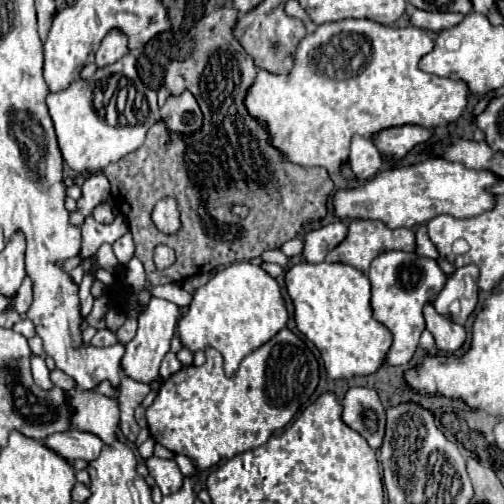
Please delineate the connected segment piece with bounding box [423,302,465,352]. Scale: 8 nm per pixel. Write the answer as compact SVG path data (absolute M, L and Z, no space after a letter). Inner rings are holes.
M429 302L423 308L425 314L425 322L427 322L427 330L433 334L435 344L439 350L443 352L455 352L463 346L465 342L465 330L461 324L457 324L455 320L449 320L447 316L441 316L433 304Z

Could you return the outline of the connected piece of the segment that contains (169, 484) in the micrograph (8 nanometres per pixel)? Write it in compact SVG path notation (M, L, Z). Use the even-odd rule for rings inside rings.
M151 456L151 458L145 460L145 466L147 466L149 474L155 478L155 482L161 488L163 496L173 494L181 488L183 474L181 474L179 466L175 464L175 460L163 460L163 458Z

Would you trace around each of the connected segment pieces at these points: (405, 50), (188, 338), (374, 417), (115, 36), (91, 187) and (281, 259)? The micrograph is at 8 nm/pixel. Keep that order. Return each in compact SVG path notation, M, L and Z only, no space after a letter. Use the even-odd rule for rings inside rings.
M339 20L339 22L321 24L321 26L315 28L313 34L307 34L299 42L299 46L297 46L297 50L293 54L293 68L287 74L273 74L273 72L265 72L265 70L257 72L257 78L249 86L249 92L245 96L245 108L247 108L249 116L253 116L269 132L269 144L273 144L273 148L277 148L291 164L297 164L297 166L303 166L303 168L321 166L329 174L333 174L333 172L339 172L341 166L347 162L347 158L349 158L349 144L351 144L351 138L355 134L359 134L359 136L363 136L367 140L373 140L377 136L377 132L381 132L385 128L407 126L407 124L433 130L433 128L443 128L443 126L455 122L463 114L463 110L467 106L467 86L463 82L459 82L459 80L439 78L439 76L421 72L417 68L417 62L421 60L421 56L427 54L431 48L433 48L433 40L427 36L427 32L423 32L421 28L415 28L415 26L393 28L393 26L383 26L383 24L377 24L377 22L371 22L371 20Z
M235 262L225 270L219 270L205 286L201 286L179 318L177 332L183 348L197 352L207 346L221 352L225 360L225 374L235 376L241 360L271 340L287 322L287 308L281 298L279 284L249 262Z
M351 388L343 398L343 422L379 450L385 434L385 410L371 388Z
M113 28L103 38L103 42L95 54L95 64L101 68L107 64L113 64L115 60L119 60L125 54L129 54L129 40L119 28Z
M93 174L91 178L87 178L83 182L81 188L83 188L83 196L81 196L81 200L77 200L79 210L75 214L71 214L71 222L75 226L81 226L83 218L89 216L93 212L93 208L109 196L109 180L105 178L105 174Z
M269 250L269 252L263 252L261 258L263 258L263 262L275 262L275 264L279 264L279 266L285 266L285 264L289 262L289 258L287 258L281 250Z

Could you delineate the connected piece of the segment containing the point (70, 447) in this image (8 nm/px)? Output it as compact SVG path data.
M67 430L67 432L57 432L51 434L43 440L47 448L53 448L61 458L65 460L95 460L99 456L99 450L103 448L103 442L89 432L79 432L79 430Z

